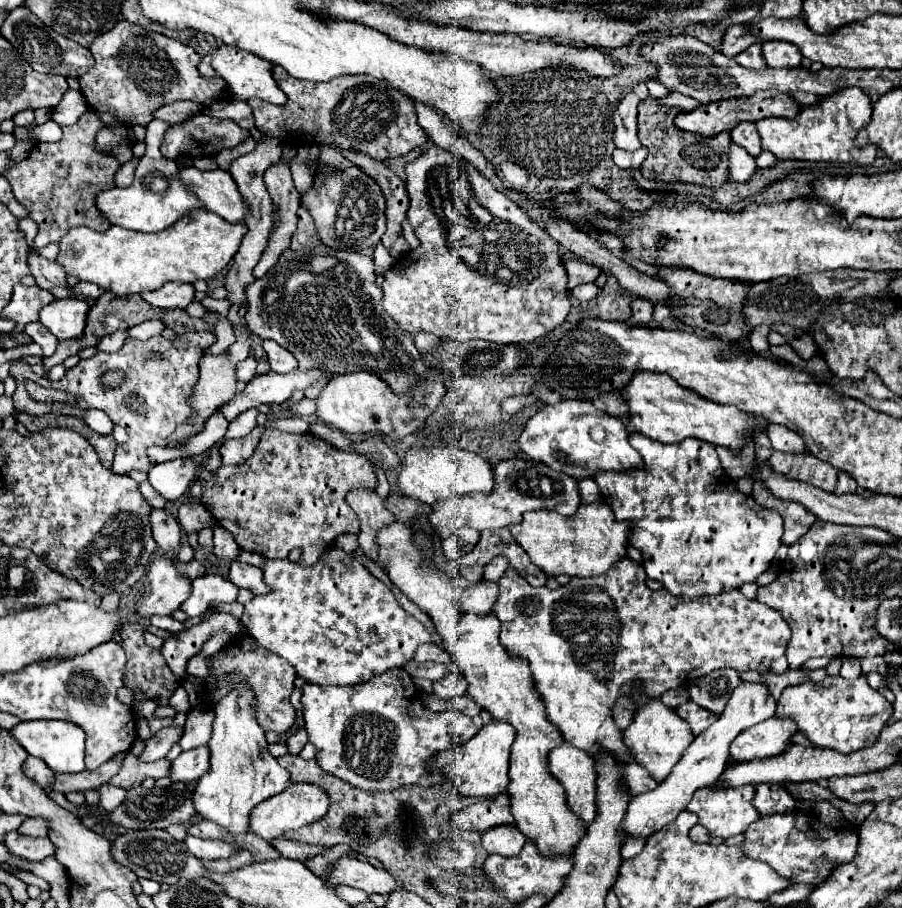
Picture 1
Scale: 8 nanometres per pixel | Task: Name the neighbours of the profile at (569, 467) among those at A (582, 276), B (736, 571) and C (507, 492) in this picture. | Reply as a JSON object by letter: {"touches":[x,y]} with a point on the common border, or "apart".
{"A":"apart","B":{"touches":[627,469]},"C":{"touches":[552,468]}}

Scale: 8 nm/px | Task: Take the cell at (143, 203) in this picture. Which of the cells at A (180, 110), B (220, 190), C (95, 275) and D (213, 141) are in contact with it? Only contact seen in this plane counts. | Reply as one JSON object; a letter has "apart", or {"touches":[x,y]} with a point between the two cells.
{"A":{"touches":[163,120]},"B":{"touches":[188,188]},"C":{"touches":[155,231]},"D":{"touches":[160,144]}}

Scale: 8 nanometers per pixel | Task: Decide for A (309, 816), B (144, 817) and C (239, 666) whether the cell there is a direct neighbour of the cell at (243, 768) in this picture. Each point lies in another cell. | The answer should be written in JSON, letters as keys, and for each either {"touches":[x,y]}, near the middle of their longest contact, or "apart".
{"A":{"touches":[263,801]},"B":{"touches":[193,802]},"C":{"touches":[254,693]}}

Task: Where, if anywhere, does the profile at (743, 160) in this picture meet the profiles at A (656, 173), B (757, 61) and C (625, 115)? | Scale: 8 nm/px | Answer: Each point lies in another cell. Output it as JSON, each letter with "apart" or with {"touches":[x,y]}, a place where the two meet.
{"A":{"touches":[728,161]},"B":"apart","C":"apart"}

